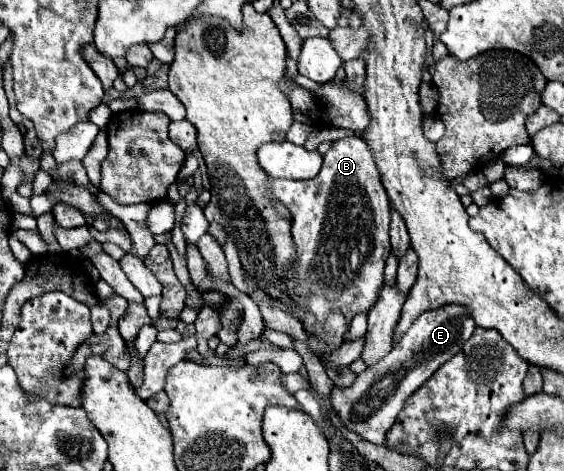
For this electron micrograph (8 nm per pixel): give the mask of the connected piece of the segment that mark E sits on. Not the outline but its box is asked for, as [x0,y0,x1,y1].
[332,305,474,445]

